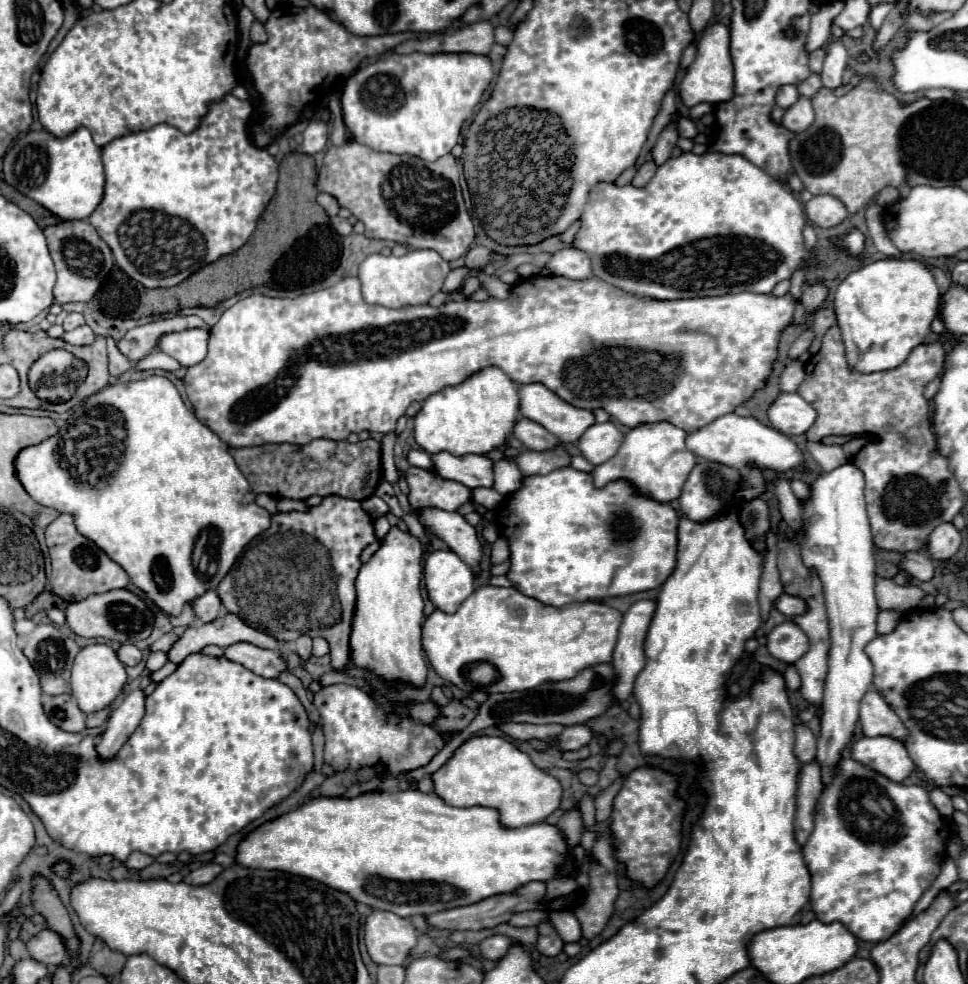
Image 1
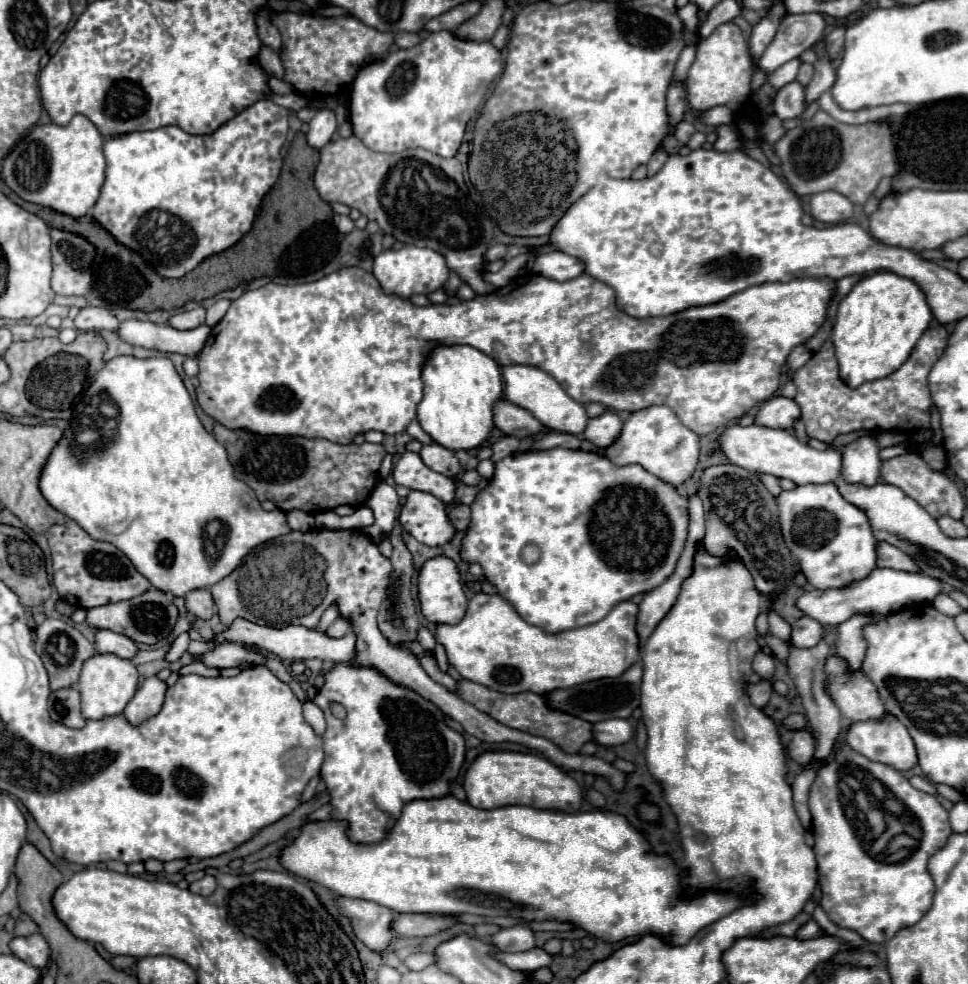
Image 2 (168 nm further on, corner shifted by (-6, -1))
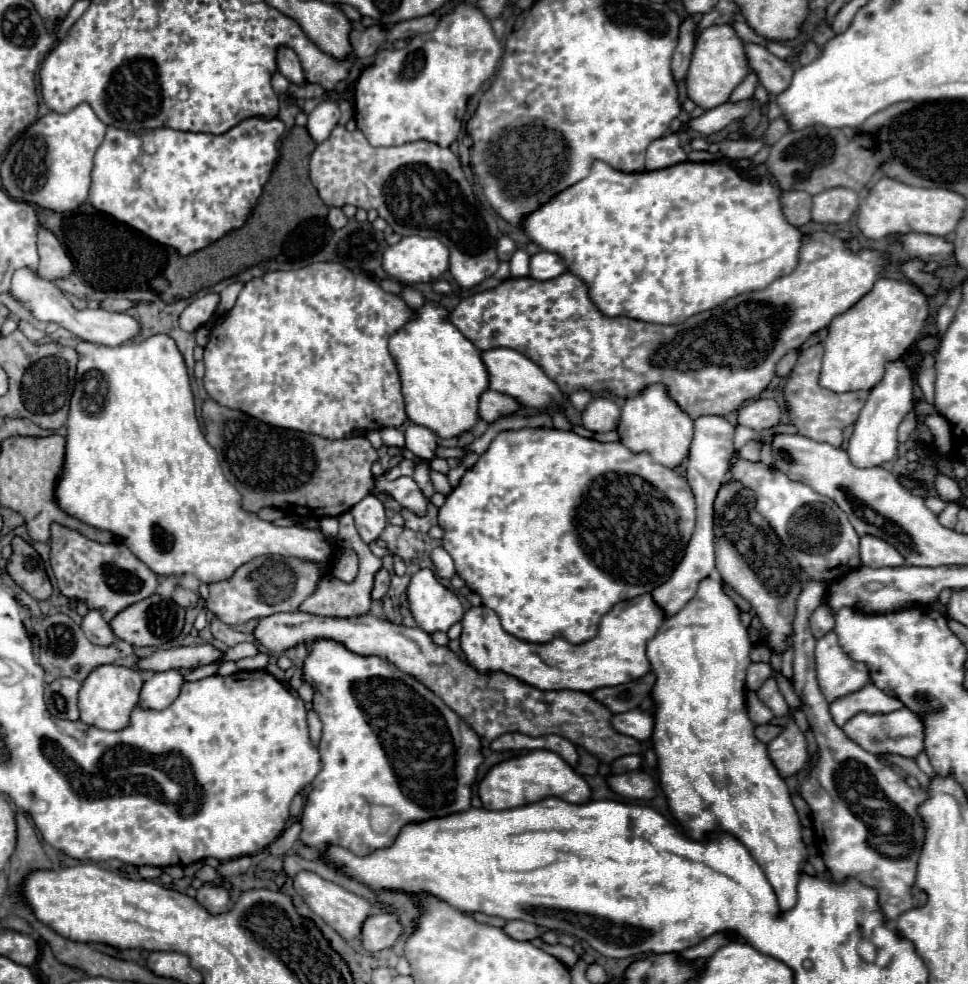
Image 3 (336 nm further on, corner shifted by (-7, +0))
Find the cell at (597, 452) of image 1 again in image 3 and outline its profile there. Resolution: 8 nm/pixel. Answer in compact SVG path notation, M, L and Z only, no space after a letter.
M596 396L582 412L582 424L592 432L610 432L618 424L620 408L614 400Z

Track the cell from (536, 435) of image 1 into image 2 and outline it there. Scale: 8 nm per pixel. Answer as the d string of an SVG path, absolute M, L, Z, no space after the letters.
M505 399L499 401L495 407L495 425L505 435L515 435L517 439L535 437L537 433L545 431L545 427L529 411L521 409Z

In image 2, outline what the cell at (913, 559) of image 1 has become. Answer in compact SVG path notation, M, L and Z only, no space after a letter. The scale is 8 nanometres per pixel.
M879 543L877 545L877 565L907 571L907 573L917 573L919 571L913 557L905 555L901 549L897 549L897 547L889 545L889 543Z

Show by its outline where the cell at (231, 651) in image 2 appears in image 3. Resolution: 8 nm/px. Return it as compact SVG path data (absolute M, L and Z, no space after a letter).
M198 644L198 646L180 646L170 650L156 650L150 656L142 656L138 660L138 670L150 670L150 672L164 672L164 670L190 670L204 664L210 664L222 656L220 650L216 650L210 644Z

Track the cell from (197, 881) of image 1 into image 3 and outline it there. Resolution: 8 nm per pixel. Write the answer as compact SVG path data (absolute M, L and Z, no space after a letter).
M206 882L198 894L196 900L202 908L206 908L210 914L222 914L230 910L230 894L224 888L216 888L210 882Z

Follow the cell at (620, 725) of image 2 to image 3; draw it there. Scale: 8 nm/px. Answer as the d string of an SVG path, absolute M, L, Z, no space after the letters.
M630 710L626 714L616 714L612 718L612 726L626 734L626 736L632 736L636 740L648 740L652 736L652 730L654 730L654 716L650 712L644 712L644 710Z

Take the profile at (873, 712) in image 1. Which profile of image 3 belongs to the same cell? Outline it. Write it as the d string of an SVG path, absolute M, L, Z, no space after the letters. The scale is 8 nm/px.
M834 632L816 640L816 680L828 702L862 690L870 682L864 662L852 660L840 646Z

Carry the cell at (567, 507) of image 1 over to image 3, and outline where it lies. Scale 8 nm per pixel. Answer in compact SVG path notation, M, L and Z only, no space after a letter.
M520 428L520 430L504 430L500 432L484 454L478 456L474 466L470 466L460 484L446 496L446 502L438 510L438 526L444 530L442 548L452 556L456 574L466 582L466 586L482 598L482 604L492 608L502 628L518 640L530 644L548 644L558 632L570 644L582 644L596 636L598 624L606 612L612 610L618 602L636 598L640 594L652 592L660 584L664 584L676 564L682 560L686 544L694 532L696 524L696 508L692 490L676 470L666 468L662 464L652 462L648 452L632 452L620 442L598 442L592 438L584 438L574 434L572 430L556 430L556 428Z

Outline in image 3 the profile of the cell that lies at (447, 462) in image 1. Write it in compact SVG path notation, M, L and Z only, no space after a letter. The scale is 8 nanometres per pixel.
M410 424L410 426L406 428L404 436L406 436L406 448L412 450L416 456L428 458L428 460L434 458L434 450L436 450L436 434L434 434L430 428Z

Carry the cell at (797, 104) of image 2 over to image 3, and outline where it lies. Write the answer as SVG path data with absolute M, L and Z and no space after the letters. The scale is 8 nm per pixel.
M744 44L744 50L752 72L770 94L778 94L778 90L786 90L786 86L790 86L790 74L794 72L792 64L776 58L760 44Z

